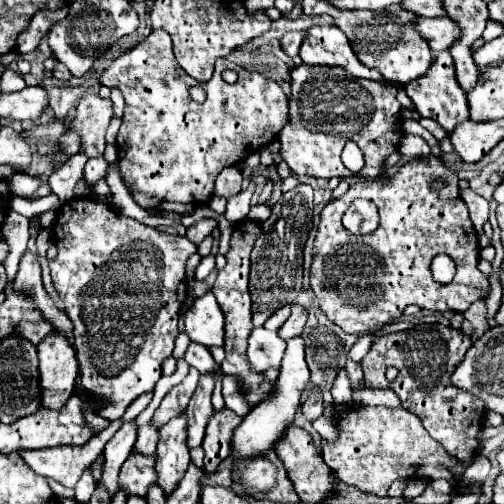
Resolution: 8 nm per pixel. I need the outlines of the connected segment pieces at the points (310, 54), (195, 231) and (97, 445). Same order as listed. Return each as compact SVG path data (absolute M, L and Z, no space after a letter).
M320 25L320 27L308 29L308 35L300 47L300 55L302 55L302 61L310 63L310 65L342 67L354 77L368 77L368 79L395 88L401 86L399 83L387 81L378 70L364 67L356 59L346 35L336 25Z
M202 219L198 223L194 223L192 227L188 227L188 239L194 243L194 245L200 245L202 239L205 239L212 233L212 229L218 227L218 221L216 219Z
M150 391L150 393L146 393L146 395L140 395L134 403L130 403L130 407L126 409L126 413L124 413L120 419L112 421L108 429L104 429L104 431L100 431L98 435L94 435L94 437L92 437L92 439L90 439L84 447L70 447L70 445L66 445L66 447L38 449L38 451L18 451L18 453L22 455L22 461L26 461L26 465L28 465L32 471L36 471L38 475L52 477L52 479L54 479L54 481L58 481L60 485L64 485L64 487L72 487L72 489L74 489L74 485L78 483L78 479L80 479L82 471L84 471L88 465L92 465L92 463L96 461L98 453L102 453L104 445L106 445L106 443L114 437L114 431L118 431L118 427L122 427L122 423L126 423L126 419L134 419L138 413L142 413L142 411L148 407L150 399L152 399L152 391Z

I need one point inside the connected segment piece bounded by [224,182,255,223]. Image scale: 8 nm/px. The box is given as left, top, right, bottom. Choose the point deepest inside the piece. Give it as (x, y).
(236, 210)

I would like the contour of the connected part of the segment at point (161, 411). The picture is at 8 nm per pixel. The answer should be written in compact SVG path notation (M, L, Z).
M190 369L188 377L186 377L182 383L174 385L174 387L166 393L166 397L162 399L160 407L156 409L156 413L154 413L152 421L150 421L156 429L160 429L162 423L174 419L174 415L182 415L182 413L186 411L186 403L190 401L190 395L192 395L194 389L196 389L198 377L200 377L200 373L198 373L196 369Z

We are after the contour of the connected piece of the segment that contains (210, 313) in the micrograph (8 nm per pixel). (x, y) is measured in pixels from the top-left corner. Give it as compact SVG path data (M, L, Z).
M208 291L206 295L198 297L186 313L186 333L190 341L206 345L206 347L222 347L225 337L225 318L216 303L216 297Z

